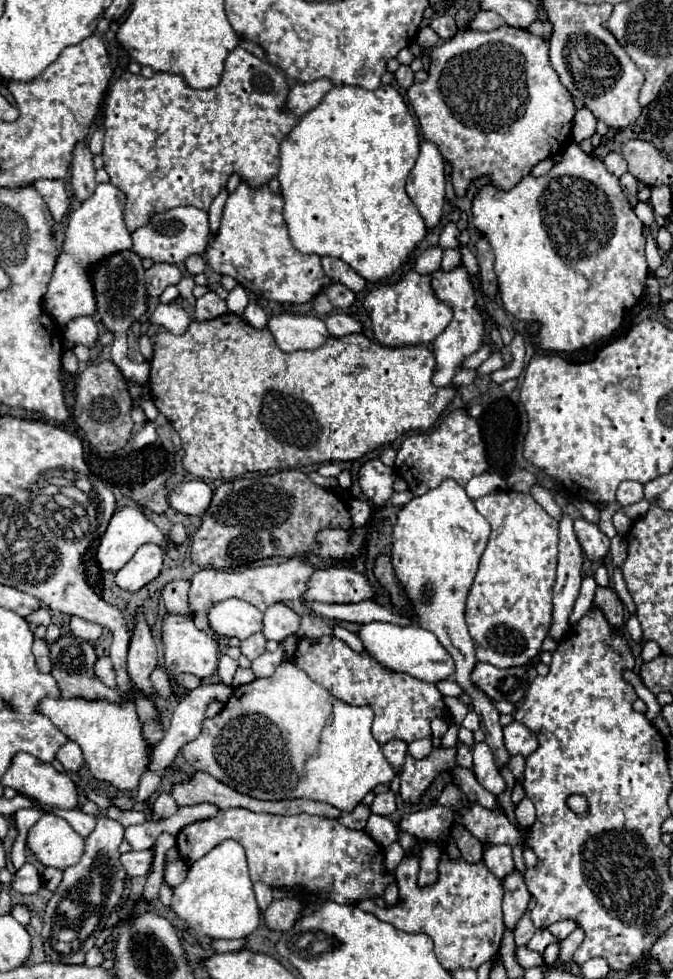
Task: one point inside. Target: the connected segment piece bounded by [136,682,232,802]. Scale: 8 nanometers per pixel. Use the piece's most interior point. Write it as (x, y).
(185, 725)

